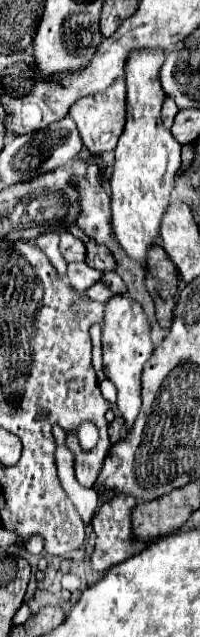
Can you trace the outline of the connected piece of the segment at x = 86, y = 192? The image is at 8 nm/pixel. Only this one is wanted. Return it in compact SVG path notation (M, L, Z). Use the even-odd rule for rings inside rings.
M91 165L83 179L73 179L73 181L79 185L79 195L81 195L81 213L77 225L97 243L107 243L111 233L111 223L109 223L111 195L105 189L105 185L99 183L99 169Z

